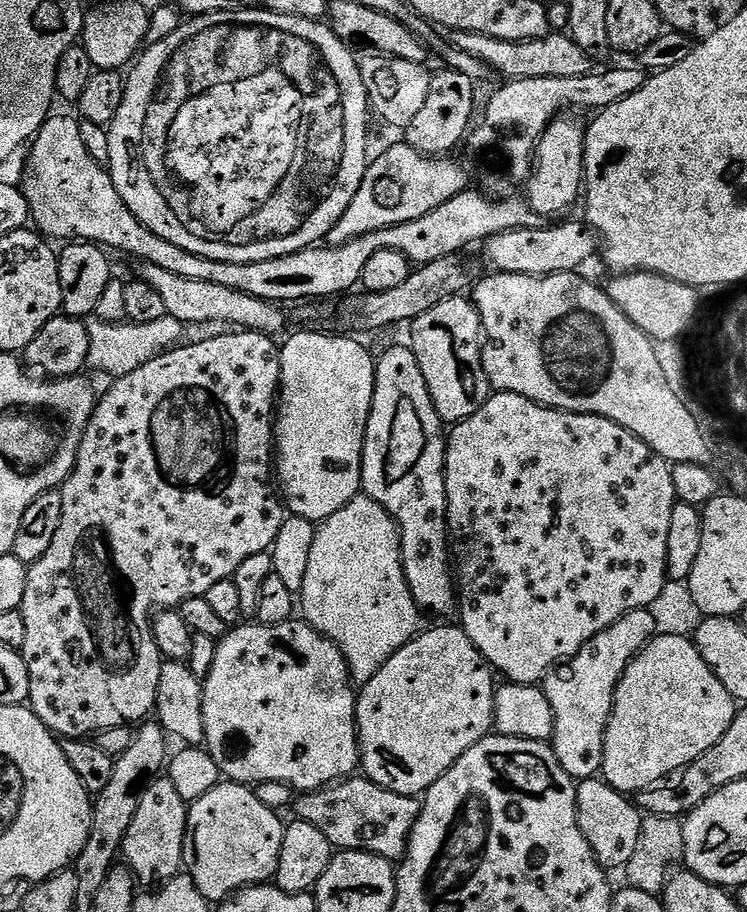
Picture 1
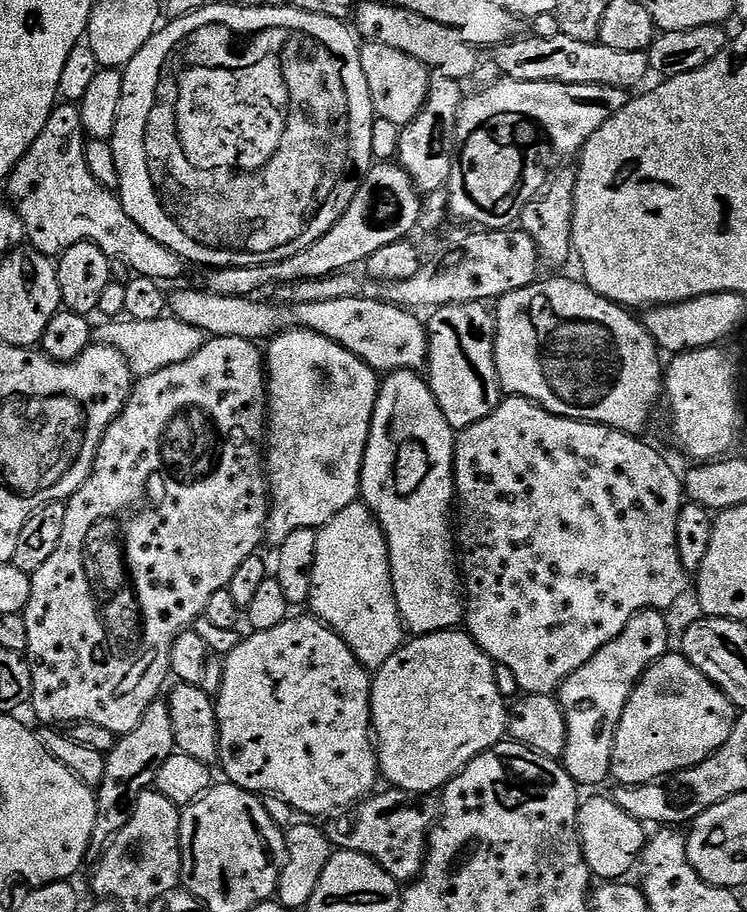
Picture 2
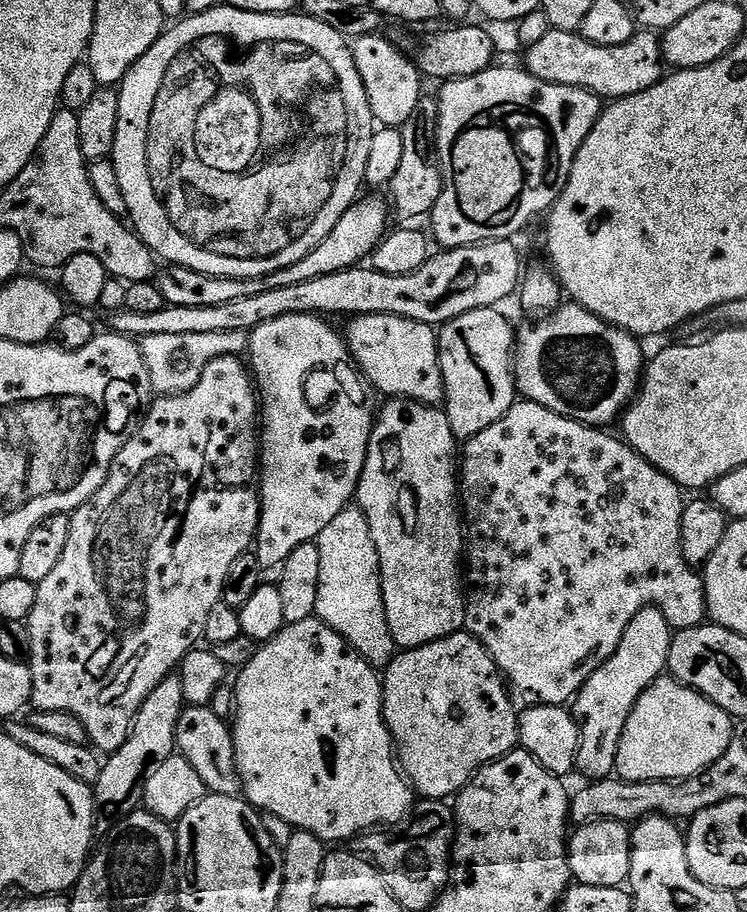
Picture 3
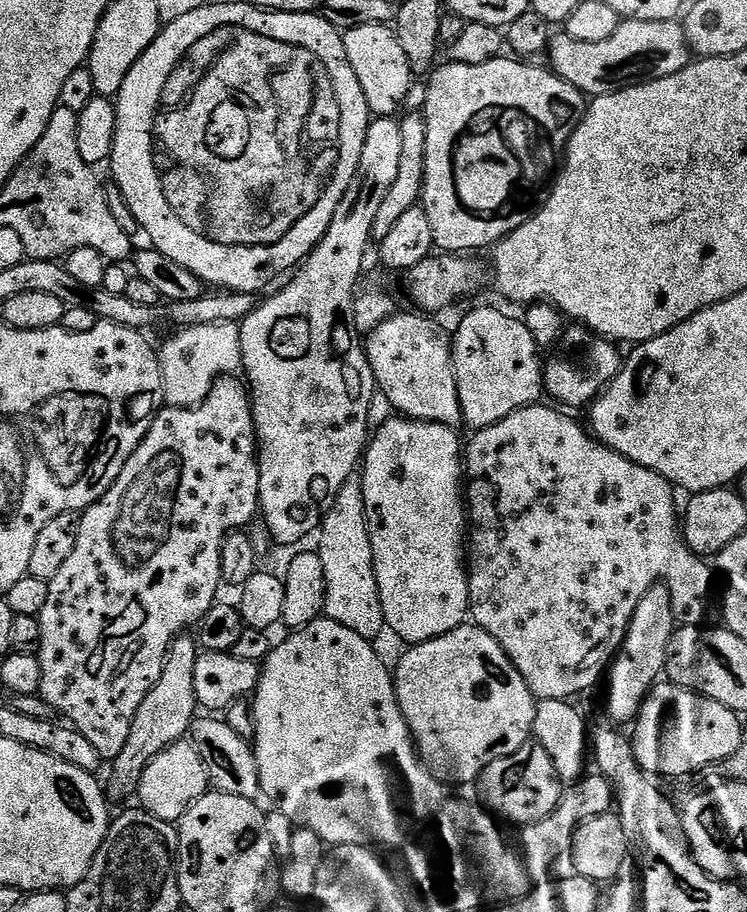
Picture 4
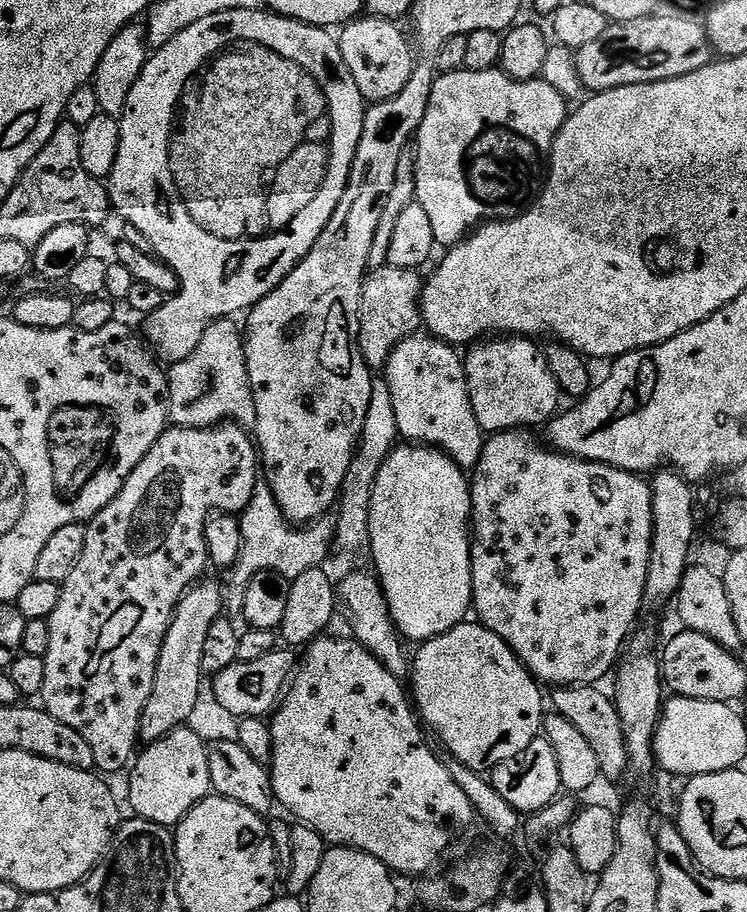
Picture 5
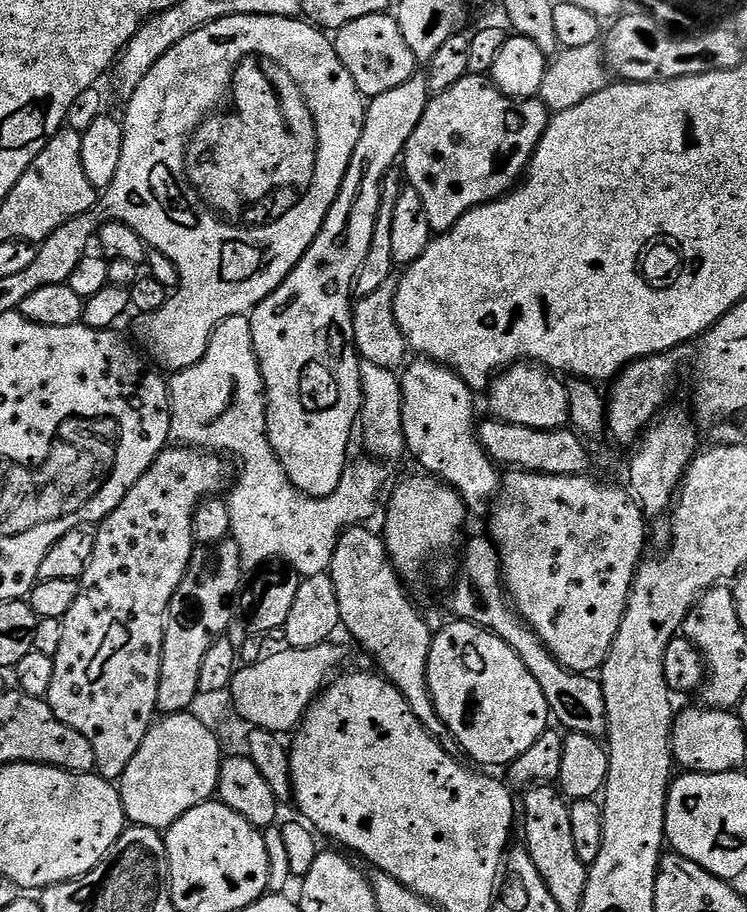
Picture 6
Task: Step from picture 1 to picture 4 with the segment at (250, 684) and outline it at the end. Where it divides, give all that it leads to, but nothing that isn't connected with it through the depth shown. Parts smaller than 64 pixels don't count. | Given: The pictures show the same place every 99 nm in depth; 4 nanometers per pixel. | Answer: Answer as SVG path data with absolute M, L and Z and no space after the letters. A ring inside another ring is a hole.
M327 618L310 622L304 628L288 634L281 644L277 643L269 652L268 657L262 661L260 681L250 700L252 721L256 727L254 751L261 793L265 797L268 795L276 803L277 810L292 823L292 826L314 830L314 834L318 834L318 838L322 838L325 845L328 846L337 844L377 846L376 844L381 844L384 848L397 847L396 849L399 849L409 839L409 837L407 838L408 831L419 820L424 820L427 816L428 819L435 817L436 813L440 811L440 806L446 799L445 785L420 759L420 753L416 750L416 742L412 738L412 731L408 729L406 718L402 718L402 710L398 706L393 673L390 671L389 665L388 668L384 665L383 658L372 649L372 644L373 641L369 637L354 634L354 630Z

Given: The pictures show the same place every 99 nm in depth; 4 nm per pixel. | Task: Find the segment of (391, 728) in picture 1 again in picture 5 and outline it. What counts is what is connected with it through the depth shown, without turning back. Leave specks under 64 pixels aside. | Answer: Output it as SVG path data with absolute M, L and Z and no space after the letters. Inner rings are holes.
M465 622L454 626L450 630L446 630L446 634L442 634L438 638L423 641L417 648L420 649L414 652L410 660L410 681L412 680L412 688L410 684L410 696L414 701L414 708L418 713L419 719L426 725L427 731L431 735L433 732L444 743L445 749L443 751L447 755L458 758L458 762L470 766L475 772L484 774L491 769L497 768L502 762L506 762L506 758L514 758L514 754L522 754L526 750L526 746L530 746L530 742L534 742L541 735L546 715L546 709L544 709L544 704L546 708L546 696L540 693L542 688L536 677L512 653L510 646L506 642L502 642L502 638L498 638L498 634L494 634L489 628L485 628L479 622Z

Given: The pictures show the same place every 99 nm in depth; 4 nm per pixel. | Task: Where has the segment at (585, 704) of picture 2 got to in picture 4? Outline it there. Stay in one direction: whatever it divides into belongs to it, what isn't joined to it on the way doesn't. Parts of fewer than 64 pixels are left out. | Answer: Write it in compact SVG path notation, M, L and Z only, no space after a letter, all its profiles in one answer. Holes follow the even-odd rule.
M657 582L638 602L628 623L628 633L624 635L619 652L616 653L607 673L608 697L604 704L613 725L631 725L640 714L640 707L654 685L661 679L666 662L666 646L678 625L672 612L670 590Z

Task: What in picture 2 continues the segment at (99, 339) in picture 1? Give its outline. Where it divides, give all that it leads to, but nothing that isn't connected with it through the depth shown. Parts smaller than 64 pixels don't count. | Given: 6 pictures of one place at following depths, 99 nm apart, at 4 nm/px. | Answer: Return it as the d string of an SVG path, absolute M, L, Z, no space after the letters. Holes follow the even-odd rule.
M127 318L108 322L104 329L99 329L98 336L108 347L118 350L122 358L130 366L133 377L158 374L158 370L166 370L166 366L178 366L178 362L186 362L204 344L205 333L194 326L186 326L186 322L175 318L165 318L154 322L138 322Z

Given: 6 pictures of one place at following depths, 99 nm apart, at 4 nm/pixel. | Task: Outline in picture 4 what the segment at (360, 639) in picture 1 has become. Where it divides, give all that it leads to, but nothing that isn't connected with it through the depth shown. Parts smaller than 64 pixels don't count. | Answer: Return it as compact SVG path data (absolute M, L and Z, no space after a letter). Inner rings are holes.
M350 479L342 486L338 498L334 498L334 506L330 506L324 516L324 523L318 529L318 551L322 558L322 570L326 574L324 616L354 630L354 634L376 638L380 631L385 631L386 625L382 614L382 598L378 594L378 582L374 574L374 554L365 514L361 481Z

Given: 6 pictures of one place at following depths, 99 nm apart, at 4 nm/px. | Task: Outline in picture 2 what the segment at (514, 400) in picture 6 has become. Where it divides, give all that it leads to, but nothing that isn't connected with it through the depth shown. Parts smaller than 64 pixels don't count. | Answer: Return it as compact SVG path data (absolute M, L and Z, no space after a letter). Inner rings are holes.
M484 302L448 304L429 316L426 379L446 422L453 430L463 430L474 426L474 422L482 422L502 399L494 358L496 318Z

